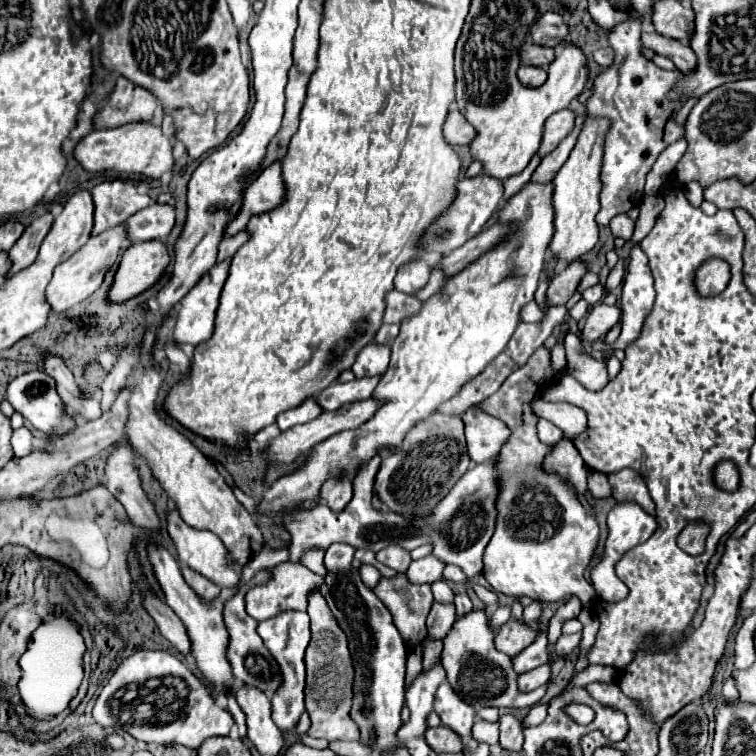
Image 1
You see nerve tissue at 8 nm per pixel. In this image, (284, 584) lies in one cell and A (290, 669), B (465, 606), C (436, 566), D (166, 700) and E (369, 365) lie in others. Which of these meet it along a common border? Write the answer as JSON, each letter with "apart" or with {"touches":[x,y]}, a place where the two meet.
{"A":{"touches":[281,611]},"B":"apart","C":"apart","D":"apart","E":"apart"}

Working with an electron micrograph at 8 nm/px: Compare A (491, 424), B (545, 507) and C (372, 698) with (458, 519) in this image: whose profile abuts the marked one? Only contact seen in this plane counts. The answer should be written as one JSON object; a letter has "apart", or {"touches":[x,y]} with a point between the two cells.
{"A":{"touches":[484,462]},"B":{"touches":[496,513]},"C":{"touches":[342,542]}}

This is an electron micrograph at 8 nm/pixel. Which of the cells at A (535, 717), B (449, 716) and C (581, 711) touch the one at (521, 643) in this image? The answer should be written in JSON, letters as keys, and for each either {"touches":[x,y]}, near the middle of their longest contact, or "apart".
{"A":"apart","B":"apart","C":"apart"}

